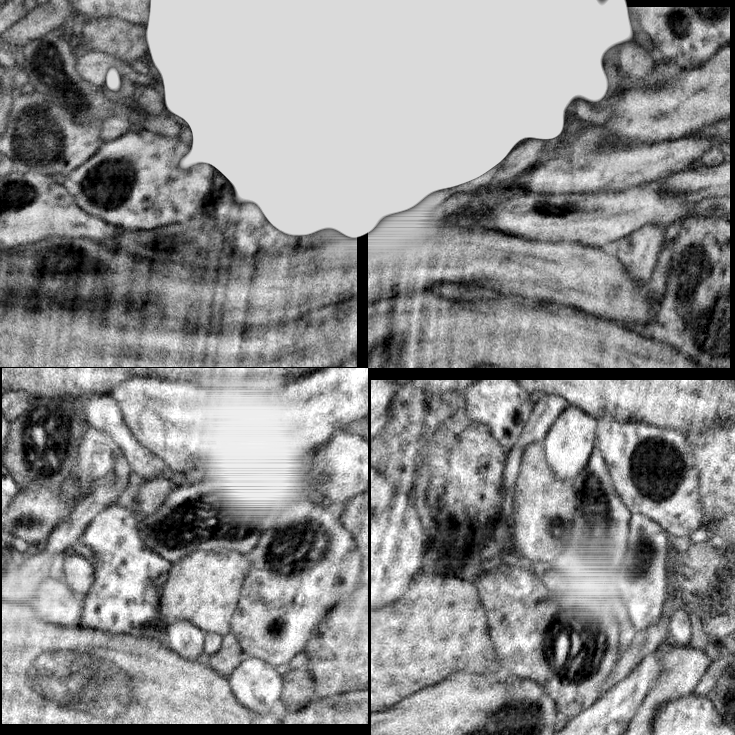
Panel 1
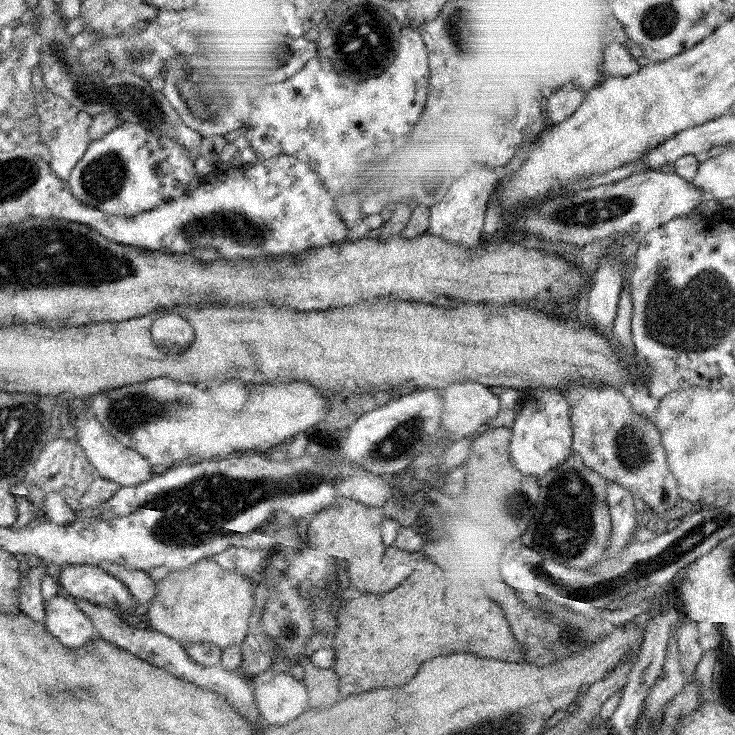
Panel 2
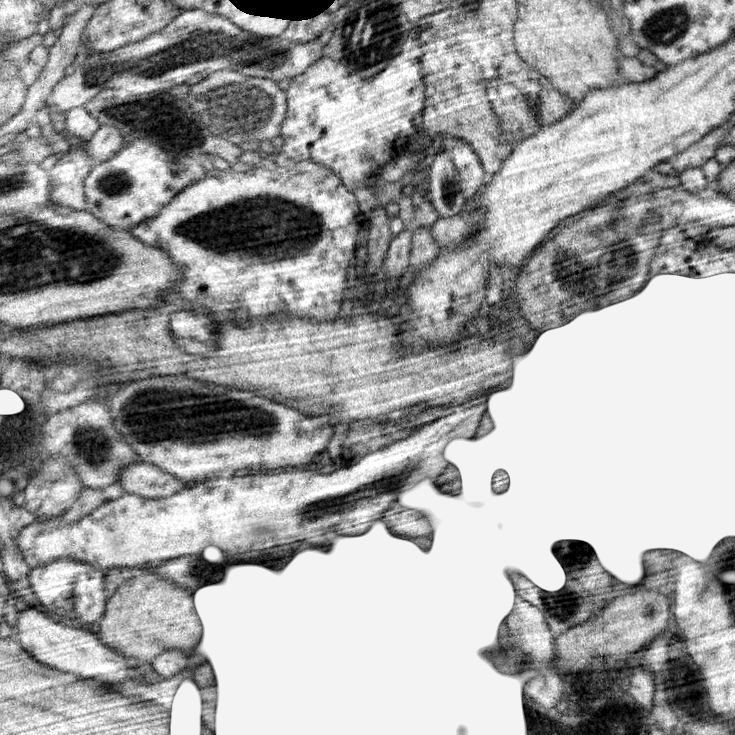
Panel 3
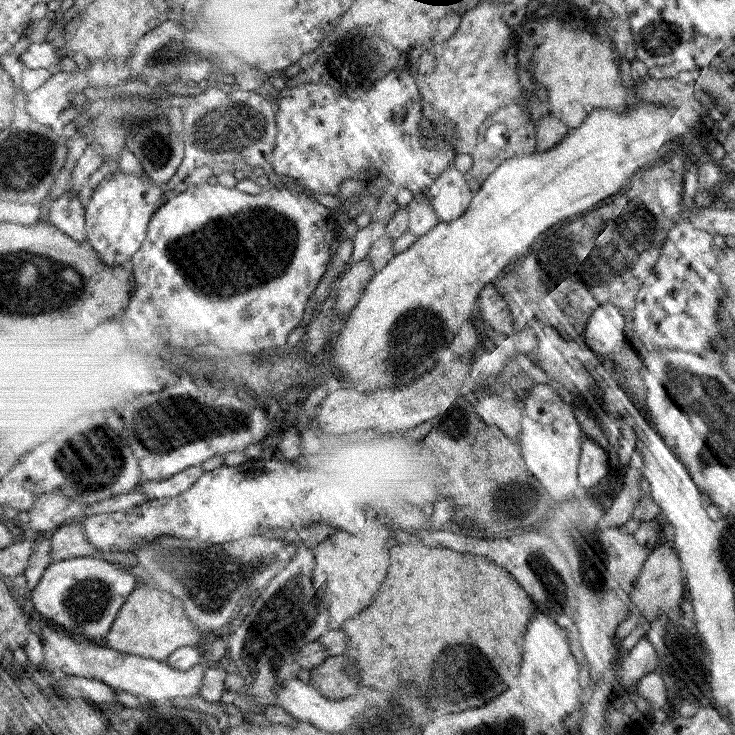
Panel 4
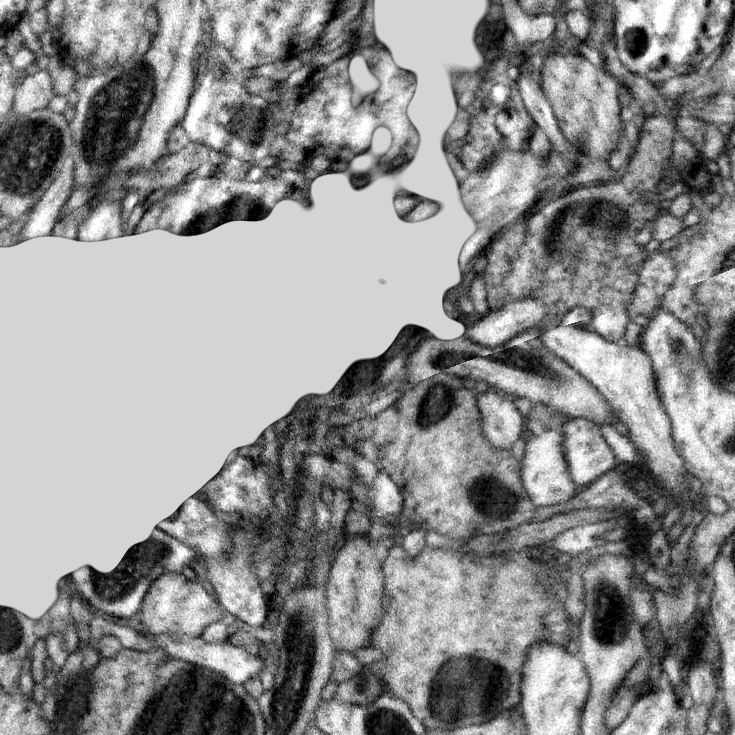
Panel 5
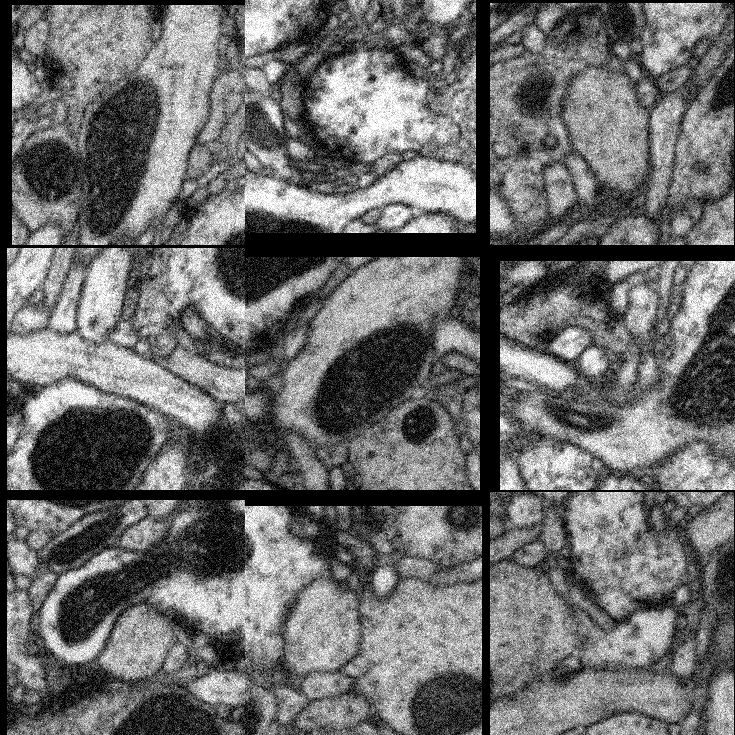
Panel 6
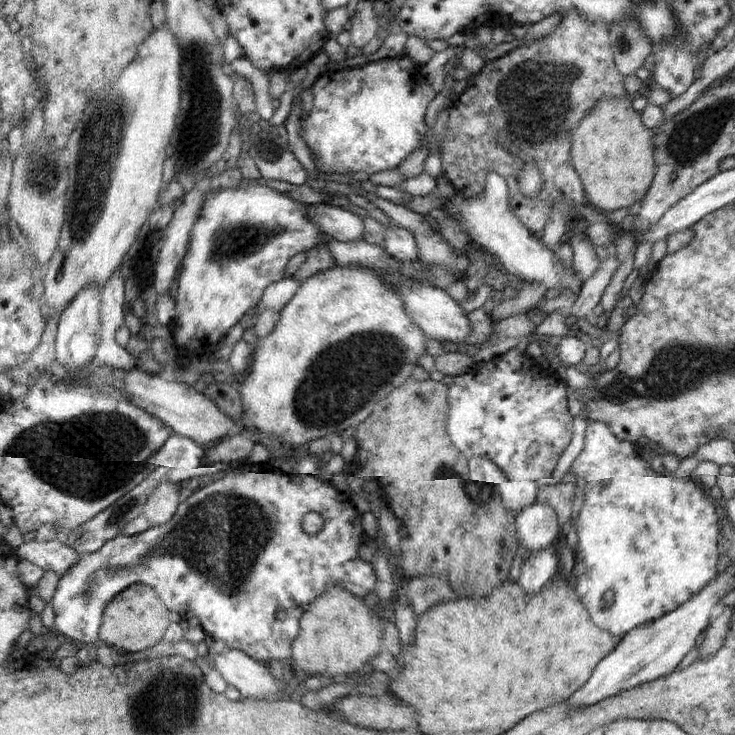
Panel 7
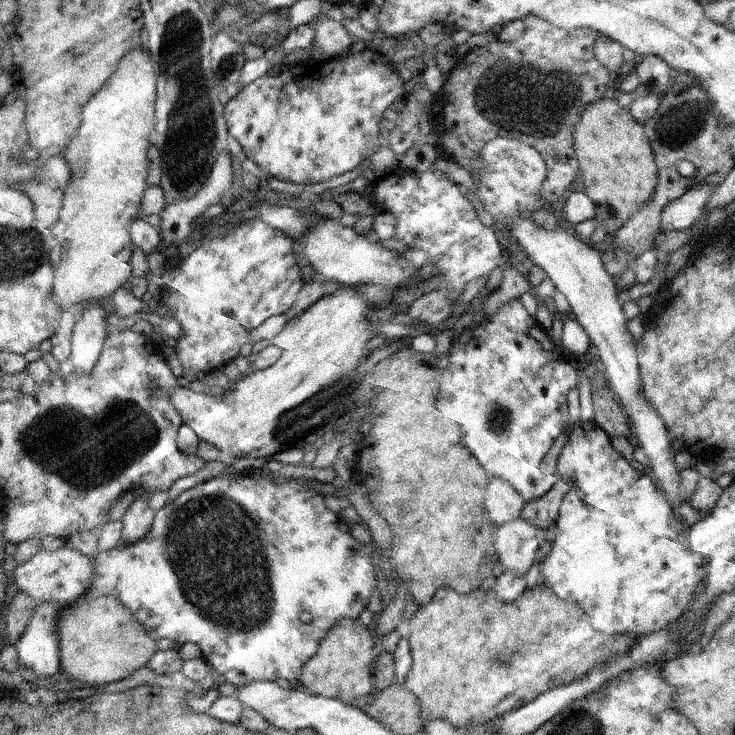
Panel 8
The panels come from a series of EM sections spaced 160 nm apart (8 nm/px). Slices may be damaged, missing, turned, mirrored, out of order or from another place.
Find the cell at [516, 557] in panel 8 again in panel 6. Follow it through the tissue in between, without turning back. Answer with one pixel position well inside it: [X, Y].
[526, 510]

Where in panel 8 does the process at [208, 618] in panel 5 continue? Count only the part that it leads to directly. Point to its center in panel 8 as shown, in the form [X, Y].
[101, 643]

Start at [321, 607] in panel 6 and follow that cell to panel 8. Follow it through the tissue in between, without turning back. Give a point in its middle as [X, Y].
[344, 669]

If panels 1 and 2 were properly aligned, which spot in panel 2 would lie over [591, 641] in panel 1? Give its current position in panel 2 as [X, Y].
[601, 627]

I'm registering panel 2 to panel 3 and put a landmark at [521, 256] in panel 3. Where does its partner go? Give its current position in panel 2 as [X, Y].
[501, 242]

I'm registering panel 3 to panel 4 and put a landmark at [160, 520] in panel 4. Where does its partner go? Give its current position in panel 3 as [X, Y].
[162, 519]

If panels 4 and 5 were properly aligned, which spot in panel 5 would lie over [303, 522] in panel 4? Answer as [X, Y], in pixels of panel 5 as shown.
[326, 515]

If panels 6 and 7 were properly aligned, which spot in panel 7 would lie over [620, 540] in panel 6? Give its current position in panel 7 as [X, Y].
[646, 536]

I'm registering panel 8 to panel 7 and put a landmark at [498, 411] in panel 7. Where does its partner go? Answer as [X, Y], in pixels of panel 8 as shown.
[501, 394]

